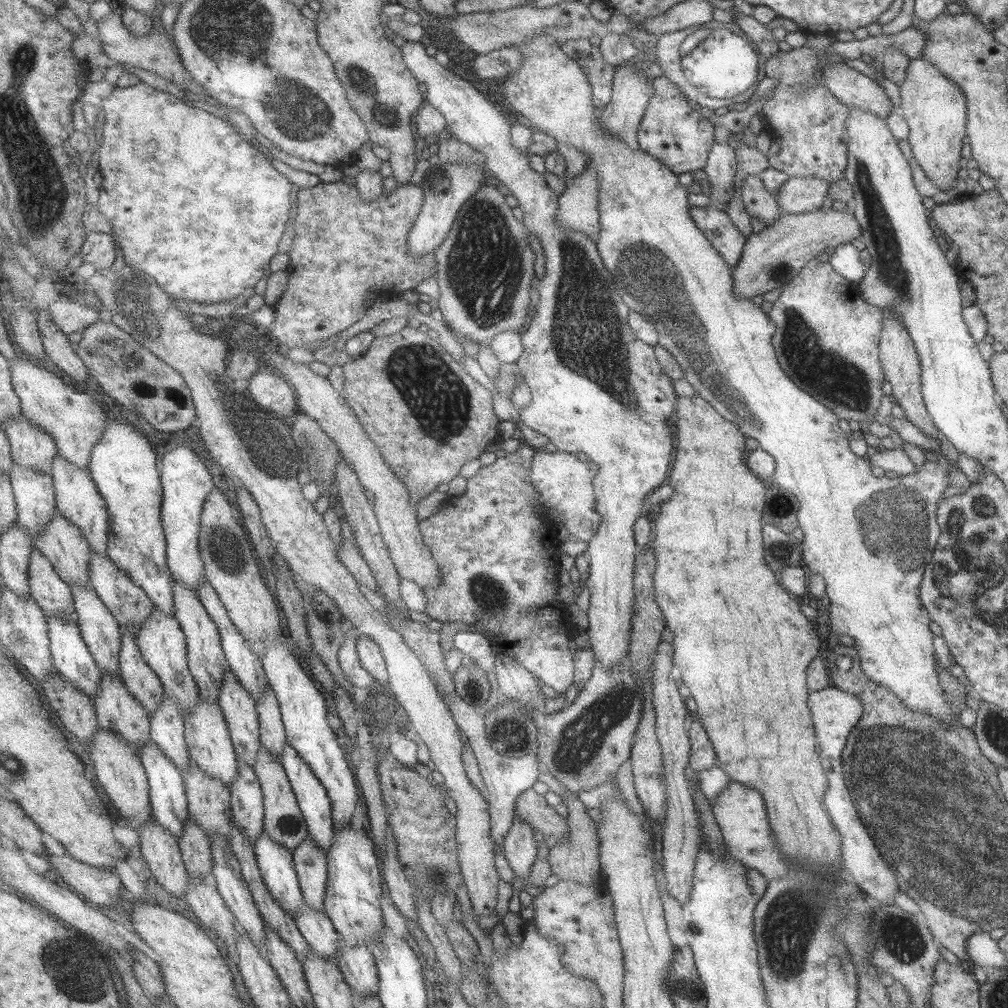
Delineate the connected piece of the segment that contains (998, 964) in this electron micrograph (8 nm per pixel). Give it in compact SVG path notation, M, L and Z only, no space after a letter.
M973 932L973 936L967 937L965 946L969 961L979 967L1005 968L1005 955L997 947L997 941L991 940L985 932Z

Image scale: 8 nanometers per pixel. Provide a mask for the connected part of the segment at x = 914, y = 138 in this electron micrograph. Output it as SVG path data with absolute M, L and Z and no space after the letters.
M921 58L907 60L906 75L899 86L899 113L907 124L910 151L925 176L941 190L951 188L959 170L960 150L966 140L964 94L932 64Z

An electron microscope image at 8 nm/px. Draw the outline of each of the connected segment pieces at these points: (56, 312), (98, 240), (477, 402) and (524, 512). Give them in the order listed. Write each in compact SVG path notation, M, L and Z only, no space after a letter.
M63 294L47 307L54 323L67 335L84 331L99 320L99 310L87 304L81 305Z
M102 232L89 233L79 255L83 263L89 263L96 269L110 269L117 260L115 236Z
M405 327L399 331L393 338L376 338L371 348L362 357L343 365L343 374L346 376L346 392L343 396L348 400L348 405L354 408L361 424L365 427L367 434L373 439L377 448L383 454L385 462L393 468L393 472L401 477L407 488L414 493L414 499L429 496L437 491L440 484L449 484L455 476L459 476L461 468L472 460L478 459L481 454L488 450L488 446L499 440L499 422L500 418L494 409L494 393L486 386L483 386L474 376L471 376L463 364L457 362L443 346L439 339L429 337L427 333L422 334L417 328Z
M523 443L514 453L505 455L499 458L495 463L481 467L475 476L468 479L468 489L461 496L452 496L449 500L445 500L445 506L435 516L420 522L420 530L423 534L425 543L429 545L437 564L439 564L442 572L442 583L437 587L437 590L425 587L425 597L427 597L427 614L433 621L442 622L444 625L449 622L462 622L477 626L475 629L481 634L492 637L495 640L497 651L512 652L512 655L518 660L527 670L530 670L540 681L548 687L552 687L557 693L563 694L567 692L573 684L576 683L576 660L574 651L571 650L571 640L574 639L575 625L571 623L570 614L572 607L566 605L559 598L559 548L562 541L559 539L560 525L555 524L552 518L547 515L547 510L543 507L543 497L541 493L535 489L533 481L531 481L531 470L533 470L533 460L537 453L533 450L533 445Z

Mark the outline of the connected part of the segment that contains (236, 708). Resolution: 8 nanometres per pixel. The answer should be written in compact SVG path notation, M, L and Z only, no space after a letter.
M230 667L226 672L219 703L230 728L238 760L255 768L262 744L258 702L239 682Z

